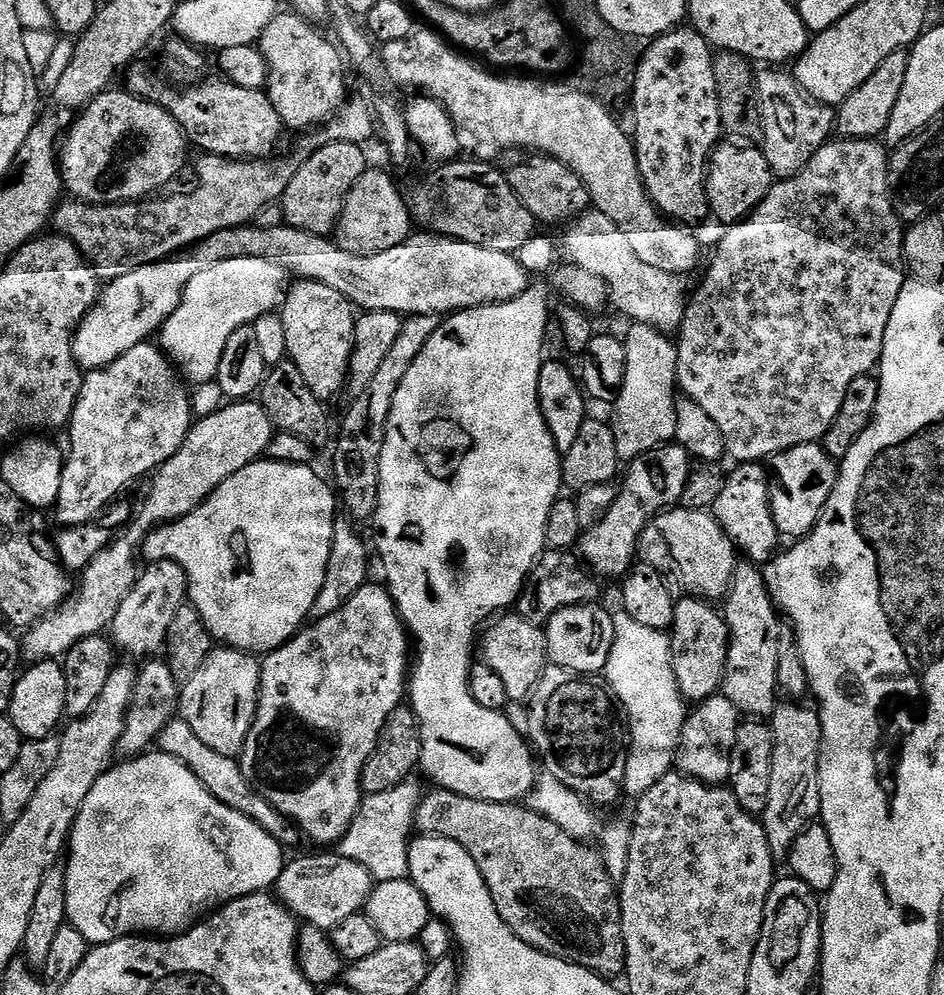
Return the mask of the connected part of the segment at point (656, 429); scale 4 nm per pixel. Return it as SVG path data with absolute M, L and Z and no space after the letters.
M633 323L627 334L624 334L626 348L626 375L622 390L614 401L616 420L613 419L613 432L618 447L618 456L623 463L631 463L637 457L663 444L671 443L677 432L678 399L676 389L677 350L675 343L662 332L648 324Z

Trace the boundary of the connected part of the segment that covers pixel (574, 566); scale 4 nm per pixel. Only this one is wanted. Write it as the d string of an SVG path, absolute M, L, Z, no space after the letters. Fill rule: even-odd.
M545 550L525 582L514 608L522 618L526 618L526 622L544 626L554 614L558 614L558 610L579 604L597 603L601 599L599 583L601 581L589 571L575 551Z

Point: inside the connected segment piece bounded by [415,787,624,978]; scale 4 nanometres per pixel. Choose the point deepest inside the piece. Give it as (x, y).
(555, 893)

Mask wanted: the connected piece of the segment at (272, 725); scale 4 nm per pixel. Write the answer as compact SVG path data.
M367 582L341 609L335 610L328 617L322 617L300 629L292 639L287 640L281 648L267 653L263 657L260 669L260 701L256 707L256 717L250 726L250 734L246 738L246 746L238 757L240 769L259 792L262 793L282 815L288 817L305 837L308 836L320 846L332 846L339 842L347 832L362 799L360 779L364 773L366 762L372 759L374 750L380 741L380 732L386 726L390 714L401 707L406 696L406 685L410 680L410 637L405 629L400 611L392 601L392 593L383 583Z

